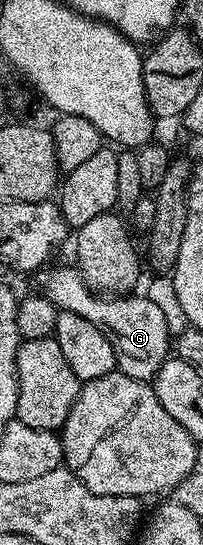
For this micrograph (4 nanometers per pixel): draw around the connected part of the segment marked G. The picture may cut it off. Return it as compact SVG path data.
M44 267L34 277L35 284L39 287L36 288L38 295L49 298L49 302L53 302L60 310L81 314L81 318L93 322L97 330L105 333L113 346L118 371L129 378L137 378L144 382L154 381L157 370L161 370L173 348L173 328L171 332L162 306L147 296L139 296L140 294L126 296L96 294L83 281L78 267L51 267Z

